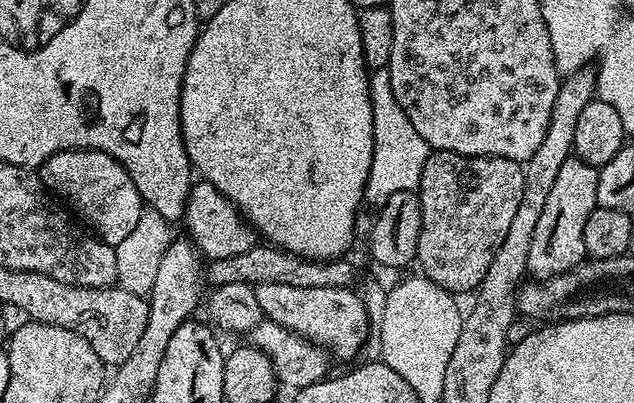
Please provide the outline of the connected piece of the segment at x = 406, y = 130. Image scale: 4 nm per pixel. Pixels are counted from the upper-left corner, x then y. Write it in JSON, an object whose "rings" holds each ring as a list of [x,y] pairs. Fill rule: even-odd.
{"rings":[[[387,69],[371,70],[368,90],[374,115],[374,145],[364,196],[369,202],[373,201],[373,206],[379,207],[388,202],[390,195],[398,195],[398,191],[419,190],[422,167],[426,167],[430,150],[426,139],[414,131],[414,123],[406,119],[406,111],[402,111],[398,99],[394,99],[394,87],[390,87]]]}

